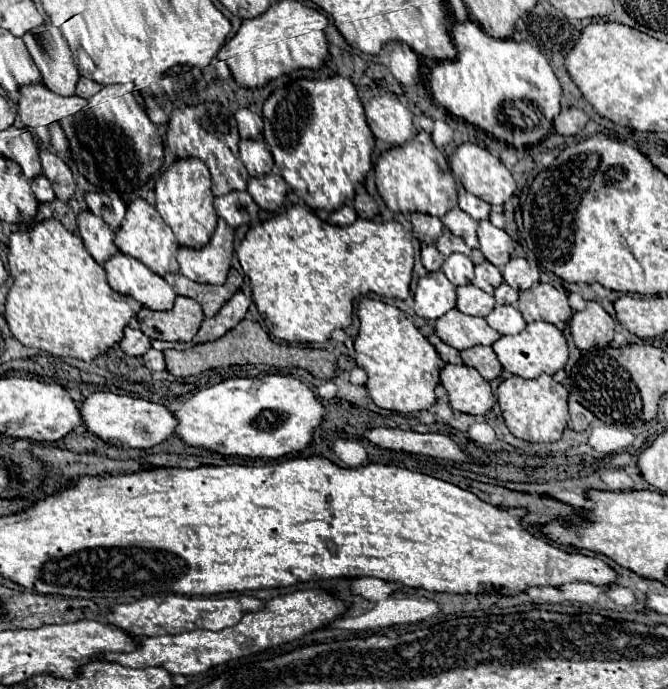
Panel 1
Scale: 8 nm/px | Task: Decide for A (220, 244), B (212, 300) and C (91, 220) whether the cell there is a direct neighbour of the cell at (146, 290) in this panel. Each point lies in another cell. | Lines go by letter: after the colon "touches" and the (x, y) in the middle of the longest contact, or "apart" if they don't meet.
A: apart
B: touches (170, 285)
C: touches (109, 257)

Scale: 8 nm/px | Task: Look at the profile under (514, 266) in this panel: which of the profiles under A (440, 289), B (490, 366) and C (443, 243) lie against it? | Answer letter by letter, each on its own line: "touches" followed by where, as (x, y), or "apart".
A: apart
B: apart
C: apart

